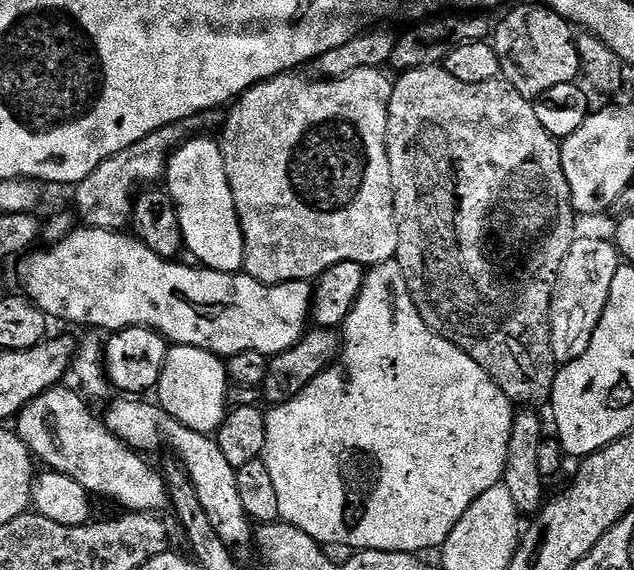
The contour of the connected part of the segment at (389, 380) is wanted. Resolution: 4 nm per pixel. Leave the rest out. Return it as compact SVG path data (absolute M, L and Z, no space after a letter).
M395 259L391 261L383 261L380 265L373 265L365 272L364 286L358 295L358 299L354 303L354 307L350 311L350 315L344 320L342 326L342 348L339 357L332 362L329 369L325 369L320 373L309 385L304 388L298 395L294 395L294 399L290 399L281 405L273 405L266 413L266 447L264 448L263 460L266 463L266 471L270 471L270 479L274 482L274 487L278 494L278 511L280 512L280 520L285 525L293 525L302 531L306 531L306 535L310 535L313 539L320 542L321 545L326 543L346 543L347 546L356 549L377 549L378 551L398 551L399 553L423 554L423 549L439 550L447 541L447 537L454 531L455 525L462 515L466 514L467 509L480 495L490 490L490 487L501 484L504 480L504 468L506 467L506 455L510 447L510 431L512 430L512 419L514 416L514 402L500 390L494 383L494 379L485 369L478 363L474 363L474 359L470 359L470 355L463 353L461 349L454 343L450 343L445 337L440 337L432 328L422 319L422 315L418 315L418 307L414 303L414 299L408 290L406 279L402 275L402 267Z

